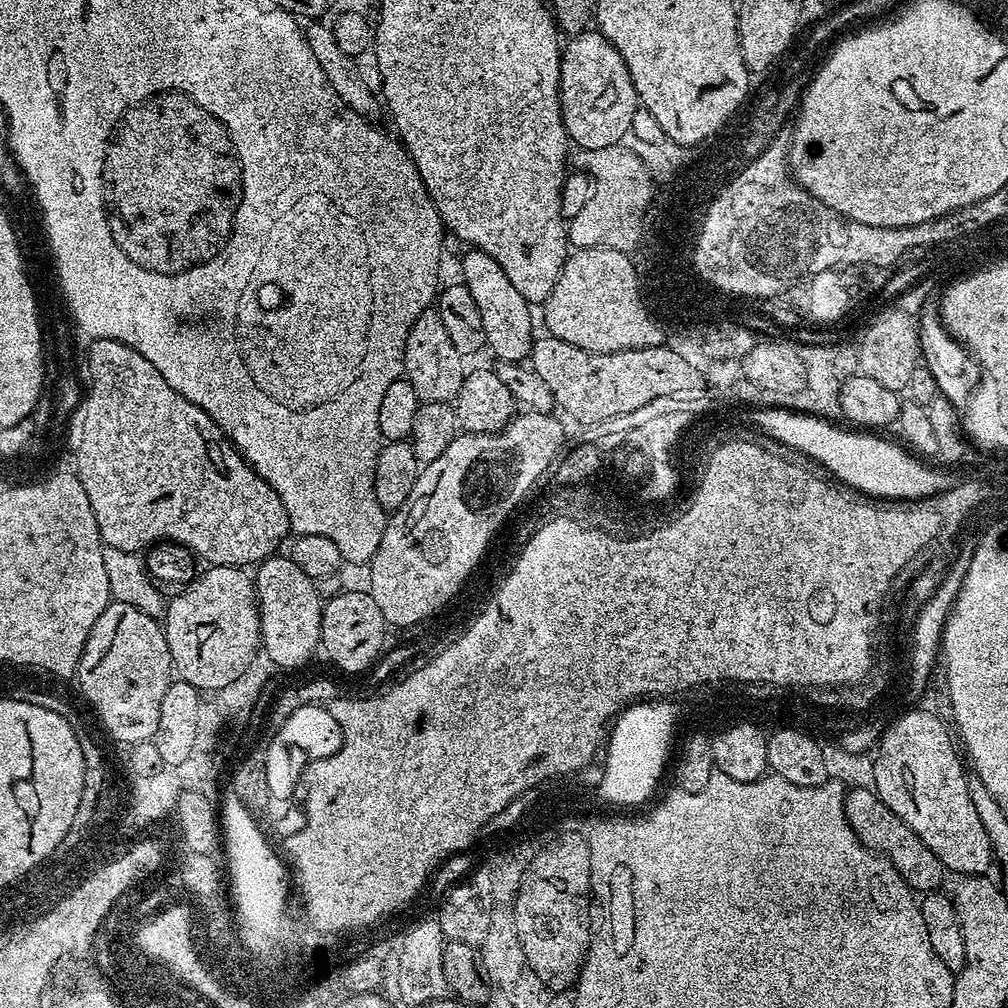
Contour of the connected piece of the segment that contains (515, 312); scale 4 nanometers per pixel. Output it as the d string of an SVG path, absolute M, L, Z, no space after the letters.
M468 250L464 256L464 276L462 283L470 290L478 311L482 314L482 326L486 326L487 347L492 348L497 361L505 360L511 364L527 361L532 354L534 335L532 336L532 312L528 300L510 286L506 270L490 258L490 254Z

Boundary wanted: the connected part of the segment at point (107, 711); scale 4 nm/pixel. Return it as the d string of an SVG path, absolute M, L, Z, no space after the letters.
M112 600L98 614L98 622L86 638L75 680L93 711L99 711L114 739L125 746L151 741L157 732L159 707L174 669L164 624L150 614L142 614L130 602Z

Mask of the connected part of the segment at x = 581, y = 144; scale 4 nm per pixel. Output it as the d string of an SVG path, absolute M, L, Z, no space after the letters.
M599 30L582 31L563 45L560 57L560 109L568 139L575 147L577 144L577 149L589 152L602 150L602 146L621 143L624 136L631 133L631 123L637 107L638 97L630 78L630 70L626 70L622 54L618 54L618 50Z

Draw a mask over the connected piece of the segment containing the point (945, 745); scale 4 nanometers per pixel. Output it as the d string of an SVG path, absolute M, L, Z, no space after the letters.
M918 706L913 707L912 712L912 715L900 720L895 728L886 728L874 748L874 791L891 812L898 814L898 818L902 818L902 822L906 822L906 826L910 826L910 830L914 830L914 834L918 834L918 838L922 838L922 842L926 842L926 846L938 854L949 873L960 872L961 877L985 875L988 867L994 864L992 842L974 810L962 758L953 756L948 737L932 716L927 716Z

